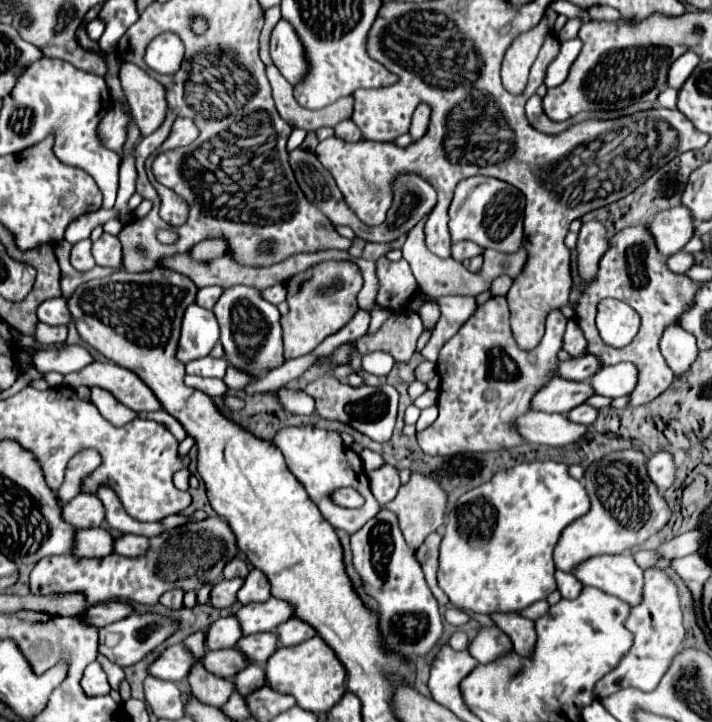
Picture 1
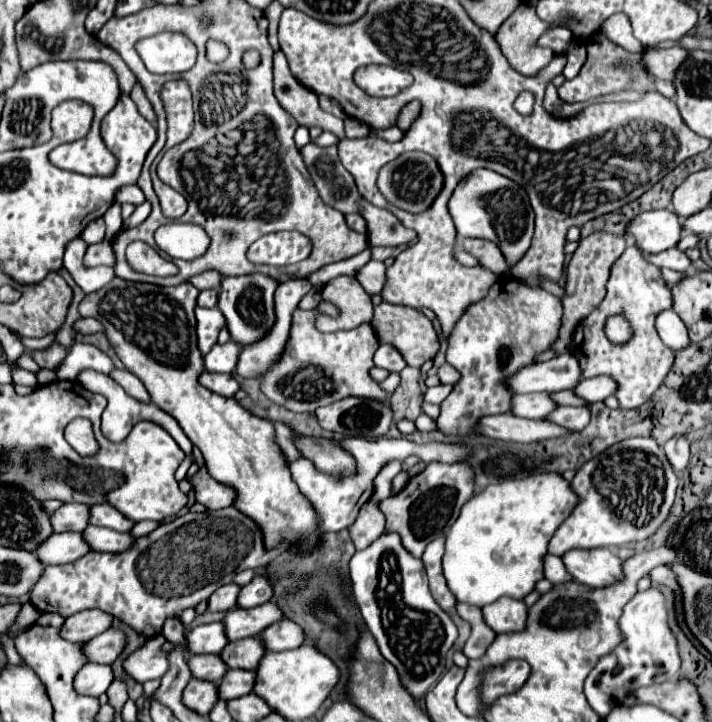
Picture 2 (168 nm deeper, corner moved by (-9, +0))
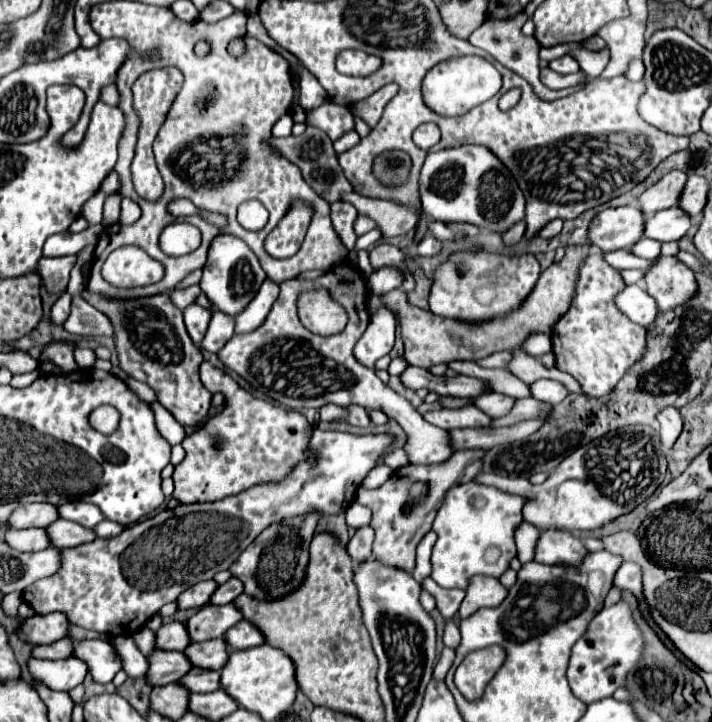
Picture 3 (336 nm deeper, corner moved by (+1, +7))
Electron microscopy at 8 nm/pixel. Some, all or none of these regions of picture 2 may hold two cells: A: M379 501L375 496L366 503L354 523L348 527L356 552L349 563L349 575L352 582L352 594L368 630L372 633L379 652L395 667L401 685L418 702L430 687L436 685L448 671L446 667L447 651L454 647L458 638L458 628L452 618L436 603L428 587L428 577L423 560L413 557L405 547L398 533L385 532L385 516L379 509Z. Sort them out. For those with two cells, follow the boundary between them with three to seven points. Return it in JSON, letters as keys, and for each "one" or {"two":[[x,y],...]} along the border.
{"A":{"two":[[384,531],[381,536],[376,538],[366,548],[356,550]]}}

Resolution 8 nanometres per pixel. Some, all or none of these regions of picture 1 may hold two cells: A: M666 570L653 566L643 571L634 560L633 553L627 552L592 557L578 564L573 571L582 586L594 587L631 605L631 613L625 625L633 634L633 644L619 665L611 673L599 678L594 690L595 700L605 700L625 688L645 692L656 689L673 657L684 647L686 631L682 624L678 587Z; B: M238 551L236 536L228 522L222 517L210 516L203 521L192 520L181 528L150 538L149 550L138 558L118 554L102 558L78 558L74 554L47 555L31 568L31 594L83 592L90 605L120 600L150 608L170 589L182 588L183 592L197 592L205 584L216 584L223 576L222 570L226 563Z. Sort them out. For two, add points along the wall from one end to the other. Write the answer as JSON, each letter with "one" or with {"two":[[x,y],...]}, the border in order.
{"A":{"two":[[643,571],[642,597],[637,604],[631,606]]},"B":"one"}

